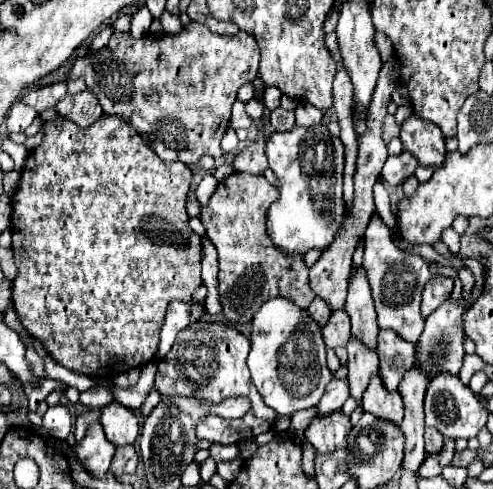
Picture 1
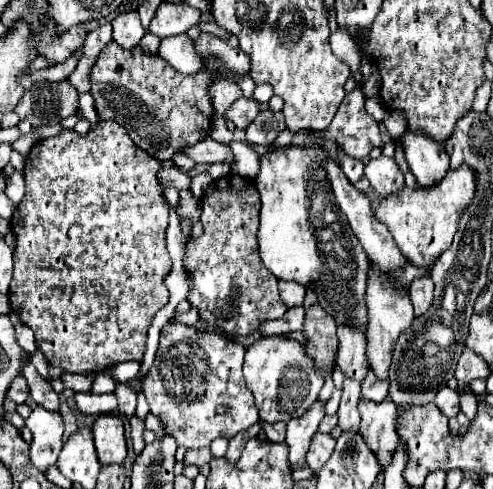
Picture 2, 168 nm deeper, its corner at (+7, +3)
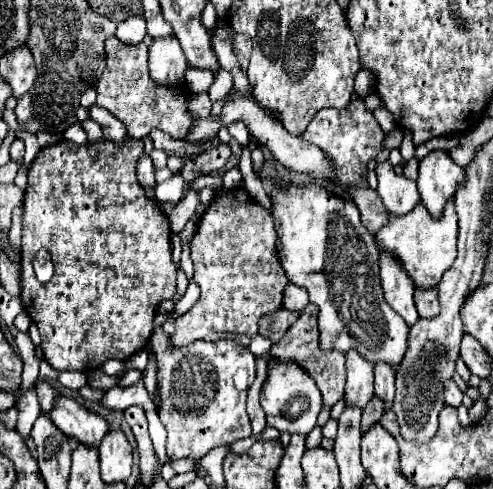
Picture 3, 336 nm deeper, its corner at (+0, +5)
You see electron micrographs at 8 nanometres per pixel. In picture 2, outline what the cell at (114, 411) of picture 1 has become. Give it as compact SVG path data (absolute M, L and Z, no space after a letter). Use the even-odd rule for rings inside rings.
M103 414L93 424L95 450L101 466L107 464L123 464L127 456L123 420L113 414Z

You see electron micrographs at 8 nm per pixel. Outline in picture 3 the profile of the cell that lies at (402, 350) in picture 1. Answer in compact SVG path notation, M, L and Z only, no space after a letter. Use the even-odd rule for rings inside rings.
M372 396L372 400L366 404L364 414L362 414L362 432L364 432L364 428L378 422L382 418L382 414L384 414L384 400L380 400L378 396Z

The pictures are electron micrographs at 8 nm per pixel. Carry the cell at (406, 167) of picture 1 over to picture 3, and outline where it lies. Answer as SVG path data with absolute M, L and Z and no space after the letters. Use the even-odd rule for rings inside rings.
M390 160L378 162L374 170L378 176L378 194L392 214L406 214L420 202L416 182L396 174Z

